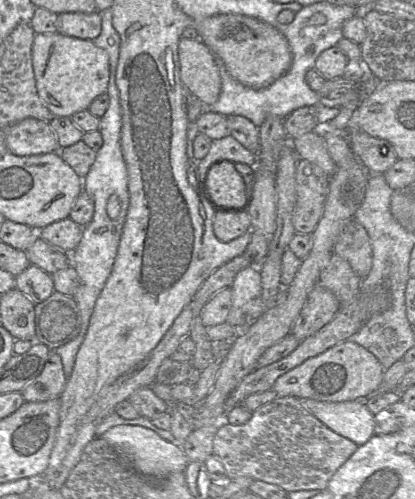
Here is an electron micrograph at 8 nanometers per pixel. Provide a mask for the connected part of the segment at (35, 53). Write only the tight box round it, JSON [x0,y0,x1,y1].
[32,33,110,118]

